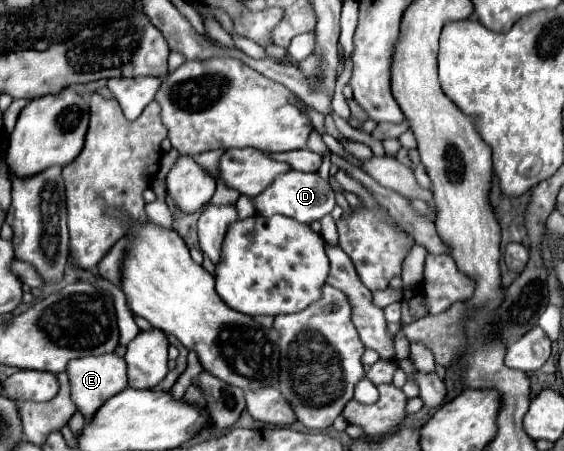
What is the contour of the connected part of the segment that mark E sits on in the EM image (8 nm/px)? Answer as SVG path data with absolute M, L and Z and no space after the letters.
M109 352L109 354L103 354L103 356L99 354L99 356L85 356L85 358L71 360L69 366L67 366L67 374L71 378L71 398L87 420L97 412L97 408L107 398L115 396L117 392L121 392L127 386L125 360L121 356L117 356L115 352Z

